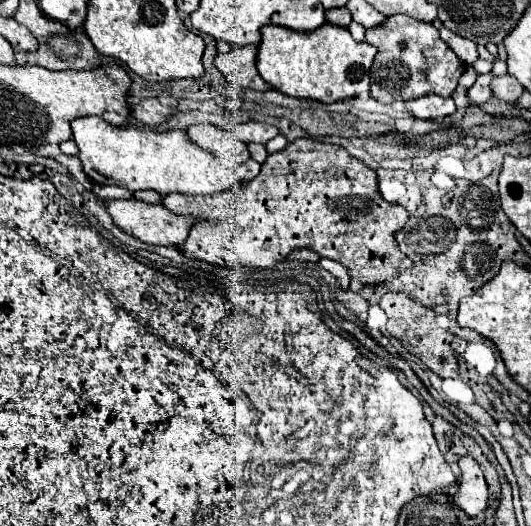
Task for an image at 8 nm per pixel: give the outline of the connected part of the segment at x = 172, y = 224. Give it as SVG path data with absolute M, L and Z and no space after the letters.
M111 199L111 201L103 201L103 203L105 203L105 209L111 215L113 223L121 231L125 231L127 235L133 235L139 241L149 243L149 245L181 245L187 239L189 229L195 221L193 217L173 215L161 203L149 205L149 203L139 201L139 199Z

